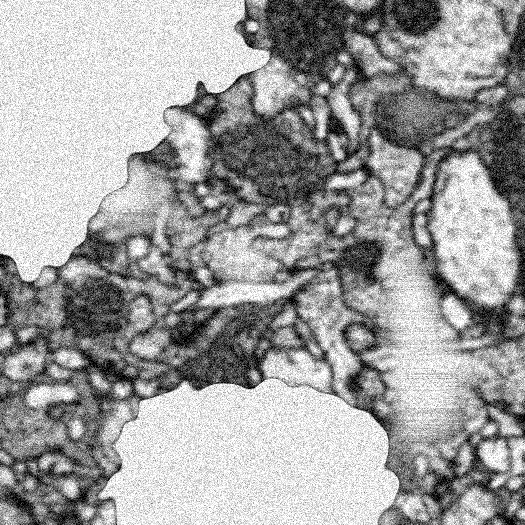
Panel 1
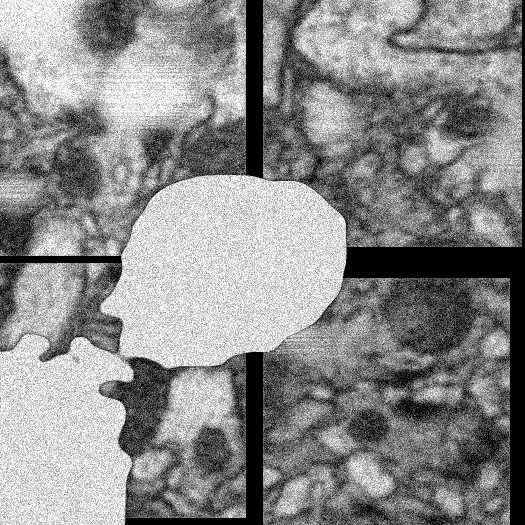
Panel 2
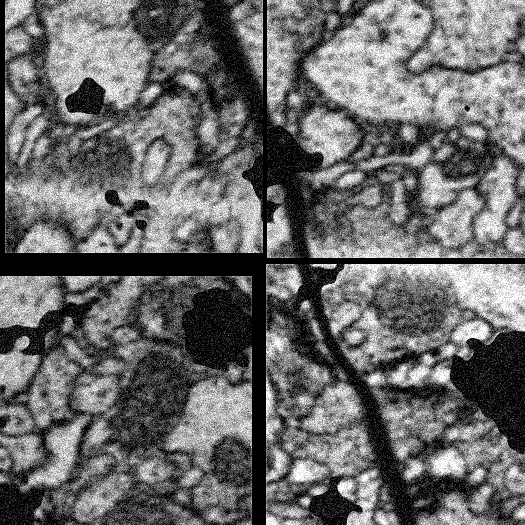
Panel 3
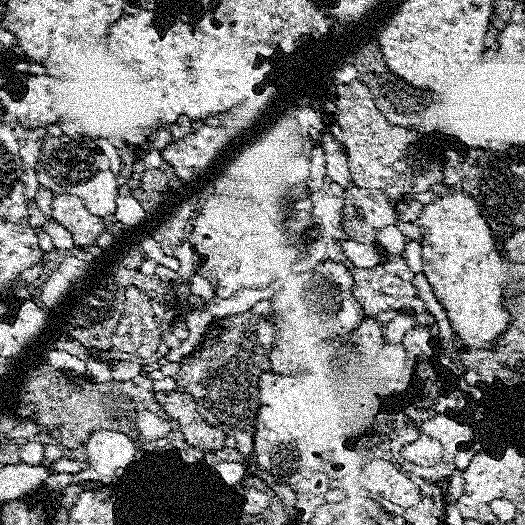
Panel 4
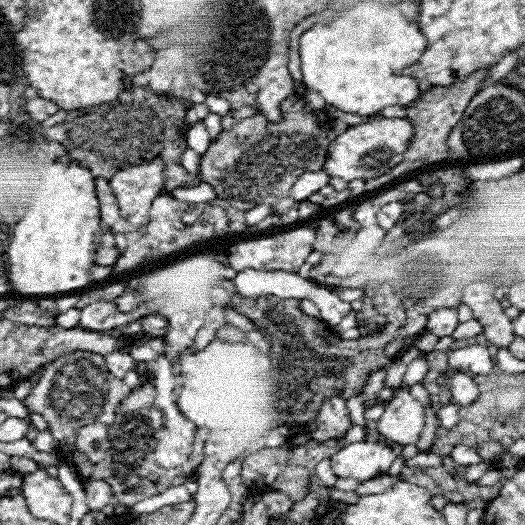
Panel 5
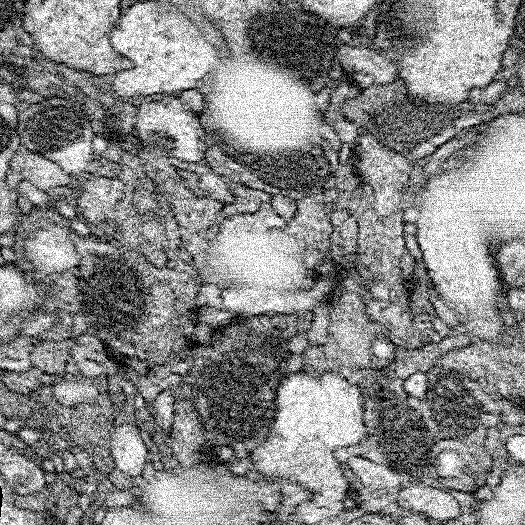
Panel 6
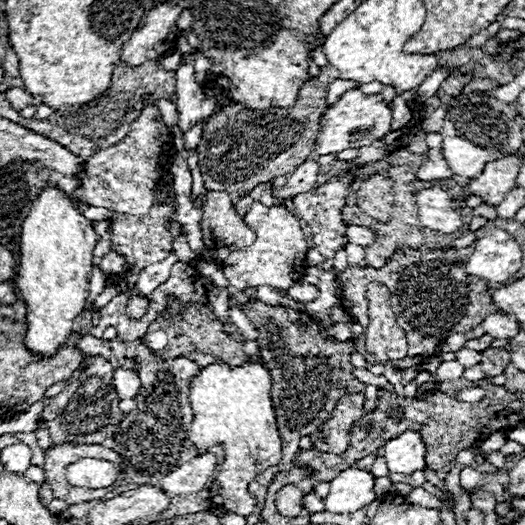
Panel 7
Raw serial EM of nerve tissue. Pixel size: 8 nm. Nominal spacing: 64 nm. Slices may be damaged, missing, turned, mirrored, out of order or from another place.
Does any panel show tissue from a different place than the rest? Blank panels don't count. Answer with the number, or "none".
none

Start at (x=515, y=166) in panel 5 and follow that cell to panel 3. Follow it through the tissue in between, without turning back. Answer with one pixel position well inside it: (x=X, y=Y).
(x=453, y=226)

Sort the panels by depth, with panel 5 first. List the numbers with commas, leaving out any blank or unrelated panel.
5, 1, 6, 7, 4, 2, 3

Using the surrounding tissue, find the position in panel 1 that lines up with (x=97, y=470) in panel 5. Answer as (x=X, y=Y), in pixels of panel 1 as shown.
(x=419, y=488)

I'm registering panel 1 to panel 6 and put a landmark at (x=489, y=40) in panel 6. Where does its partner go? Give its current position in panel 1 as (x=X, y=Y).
(x=493, y=47)

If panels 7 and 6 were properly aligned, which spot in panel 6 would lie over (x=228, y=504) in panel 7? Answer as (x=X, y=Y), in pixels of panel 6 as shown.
(x=338, y=510)

